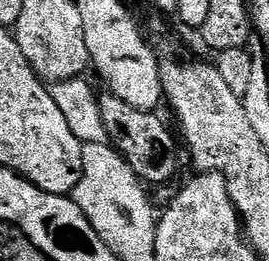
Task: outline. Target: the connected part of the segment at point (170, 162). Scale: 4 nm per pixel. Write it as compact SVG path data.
M109 91L103 92L98 98L100 115L104 119L107 138L115 149L136 171L136 175L147 186L160 185L164 181L170 181L178 173L178 143L179 138L170 134L170 129L157 116L154 111L137 109L124 99L118 99Z

